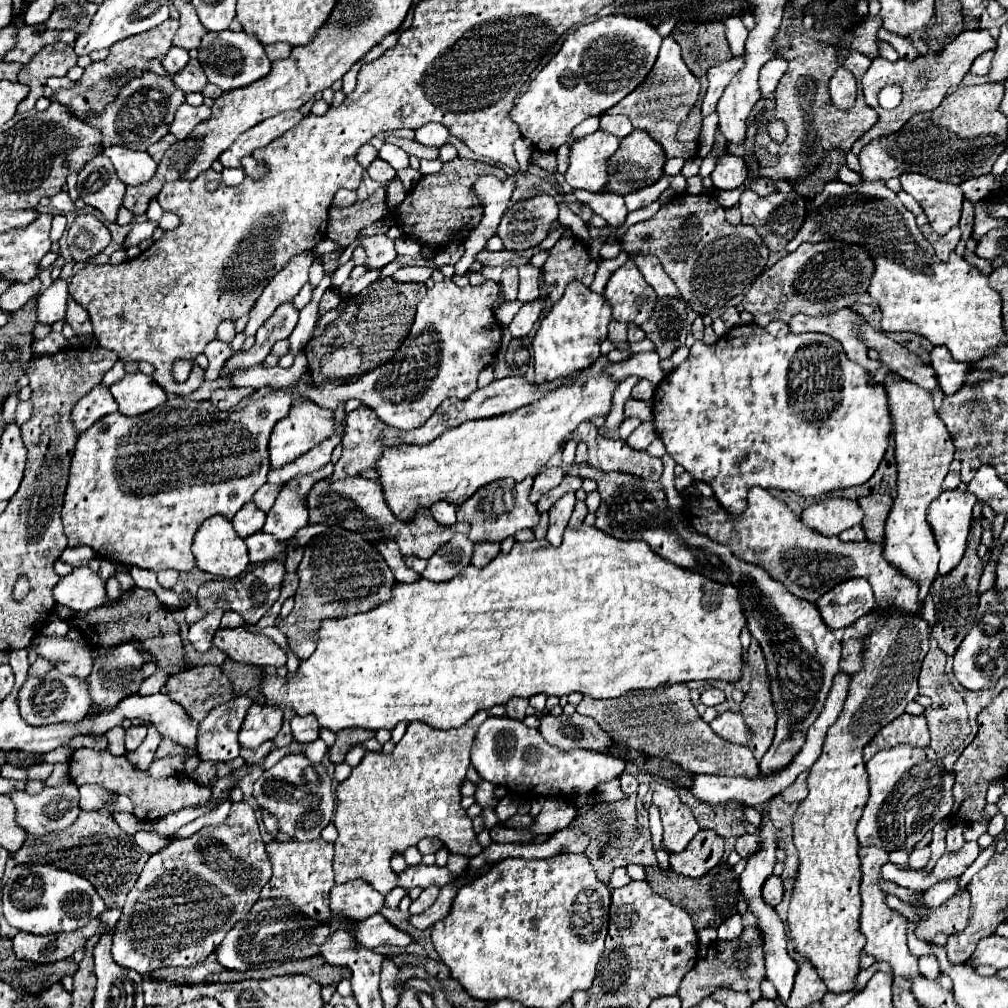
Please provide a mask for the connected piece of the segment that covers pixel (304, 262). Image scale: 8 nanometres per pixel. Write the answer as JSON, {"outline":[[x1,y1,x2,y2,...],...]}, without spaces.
{"outline":[[297,255,291,259,291,263,271,279,271,283,265,287,263,295,259,297,259,303,251,309,249,321,245,327,245,335,255,335,257,329,273,315,273,311,287,301,293,301,293,297,301,291,301,287,307,283,309,267,313,263,311,255]]}

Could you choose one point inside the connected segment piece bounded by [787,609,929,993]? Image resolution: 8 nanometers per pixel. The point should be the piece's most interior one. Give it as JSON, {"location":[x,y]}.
{"location":[825,908]}

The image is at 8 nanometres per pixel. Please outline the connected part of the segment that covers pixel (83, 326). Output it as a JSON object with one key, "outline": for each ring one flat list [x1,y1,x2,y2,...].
{"outline":[[71,297,67,299,67,315,65,315,65,321,77,331,77,333,87,333,87,335,93,335,93,329,91,329,91,321,89,321,89,315,83,307,79,307,79,303,75,303]]}

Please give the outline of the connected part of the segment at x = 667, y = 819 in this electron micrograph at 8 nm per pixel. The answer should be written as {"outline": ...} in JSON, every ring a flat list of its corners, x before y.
{"outline":[[667,784,656,786,652,804,658,806,663,821,661,847,667,853,681,853,691,837,695,837,695,833,699,831,691,809,679,799,677,791]]}

